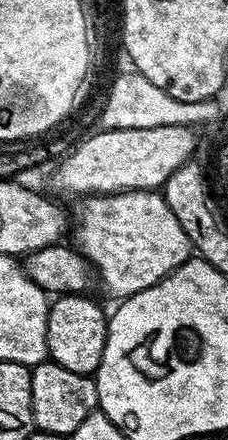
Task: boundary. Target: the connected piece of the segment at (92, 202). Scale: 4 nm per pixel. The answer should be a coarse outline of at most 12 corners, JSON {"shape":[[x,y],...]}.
{"shape":[[86,195],[72,237],[125,299],[191,260],[165,196]]}

